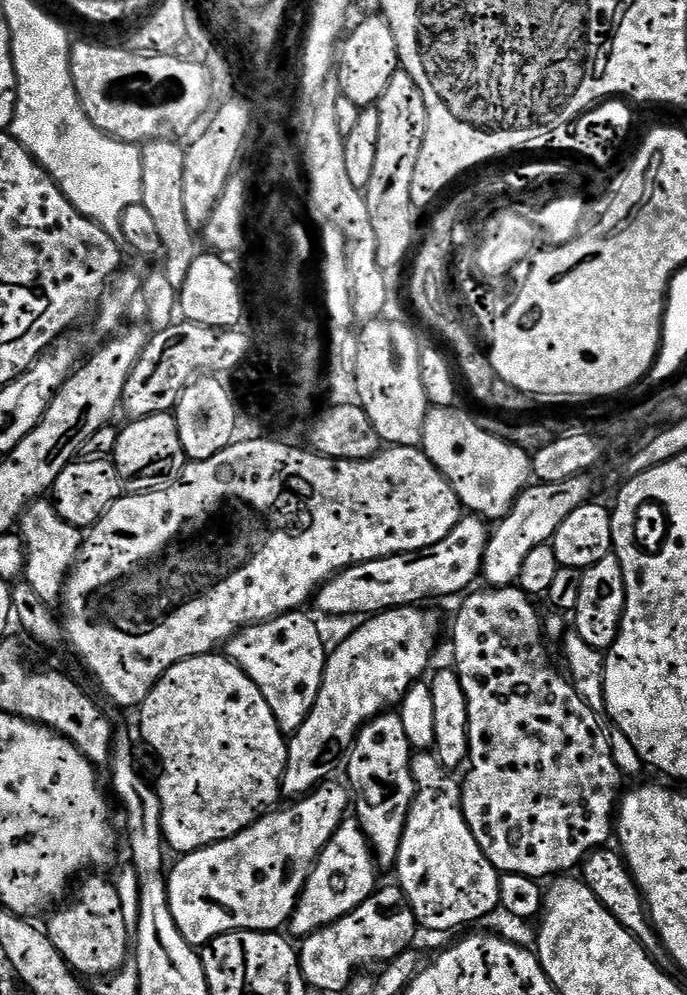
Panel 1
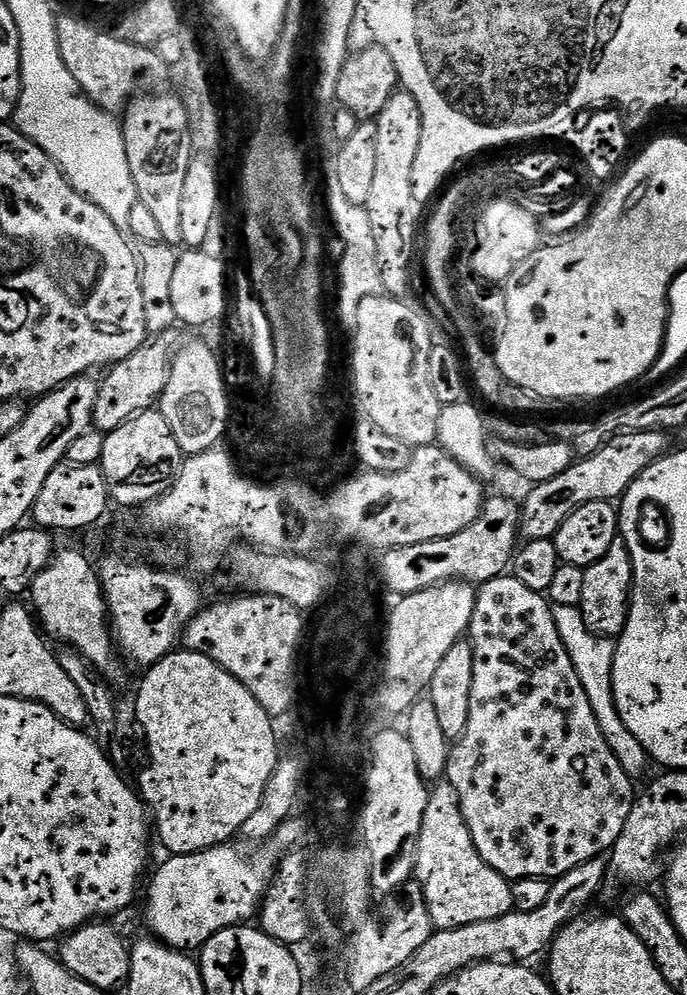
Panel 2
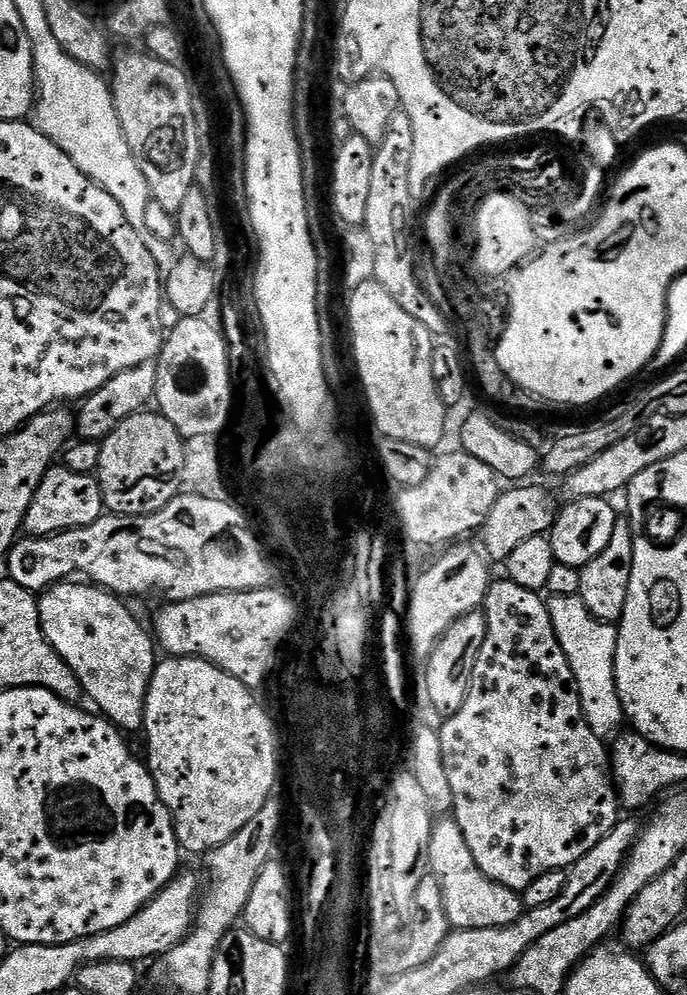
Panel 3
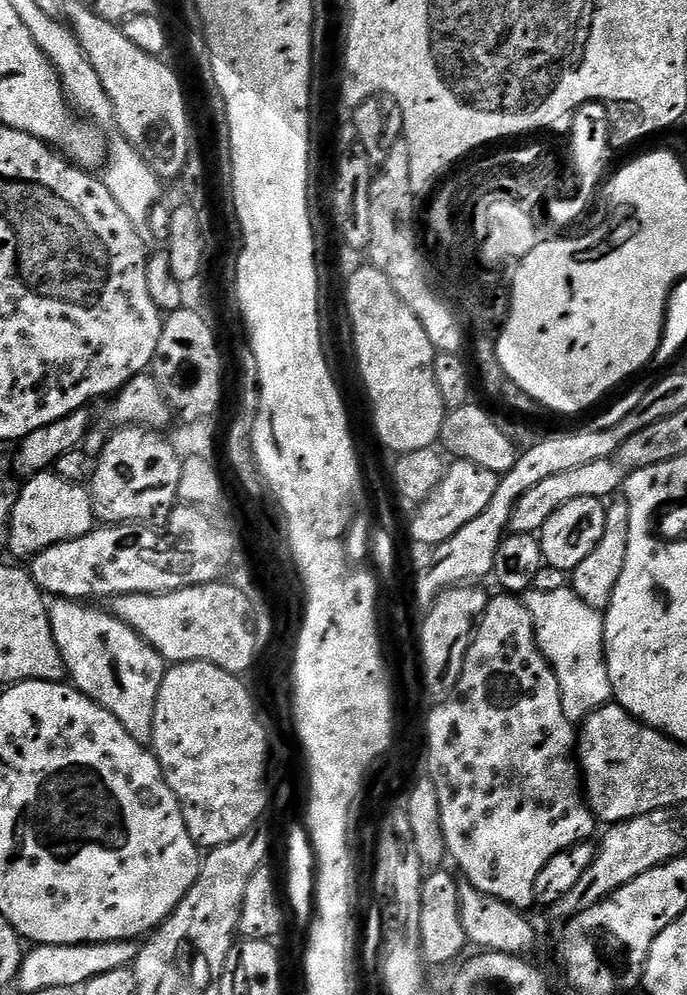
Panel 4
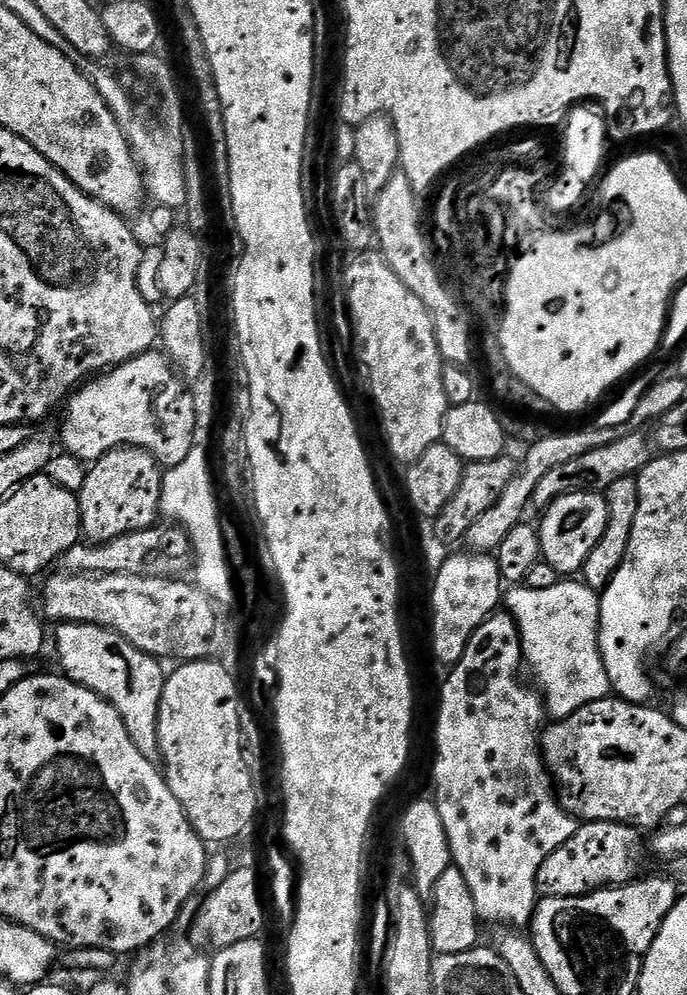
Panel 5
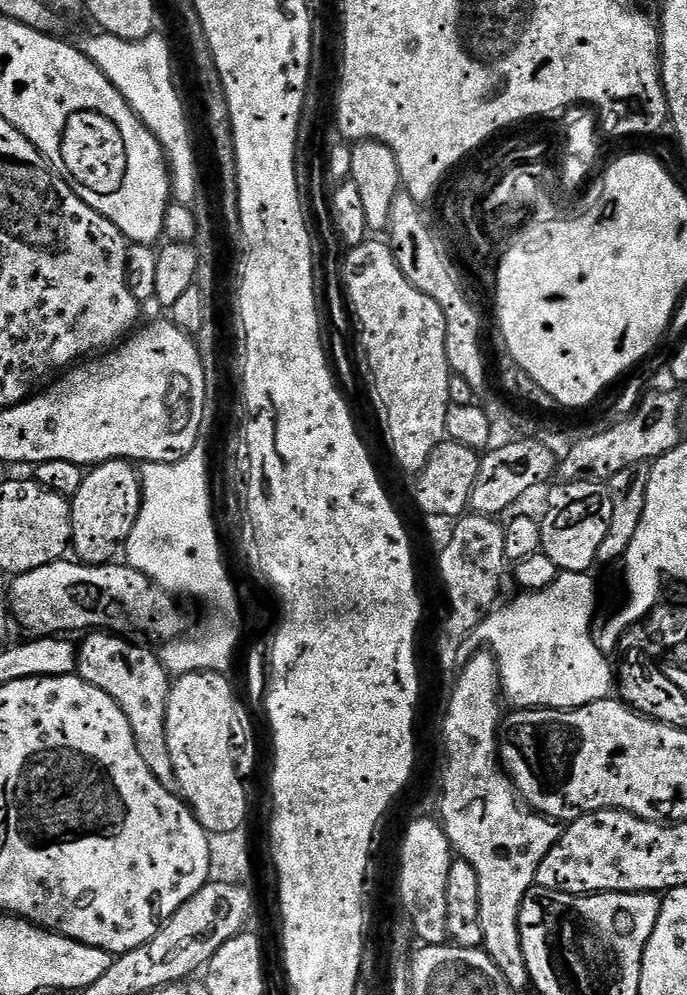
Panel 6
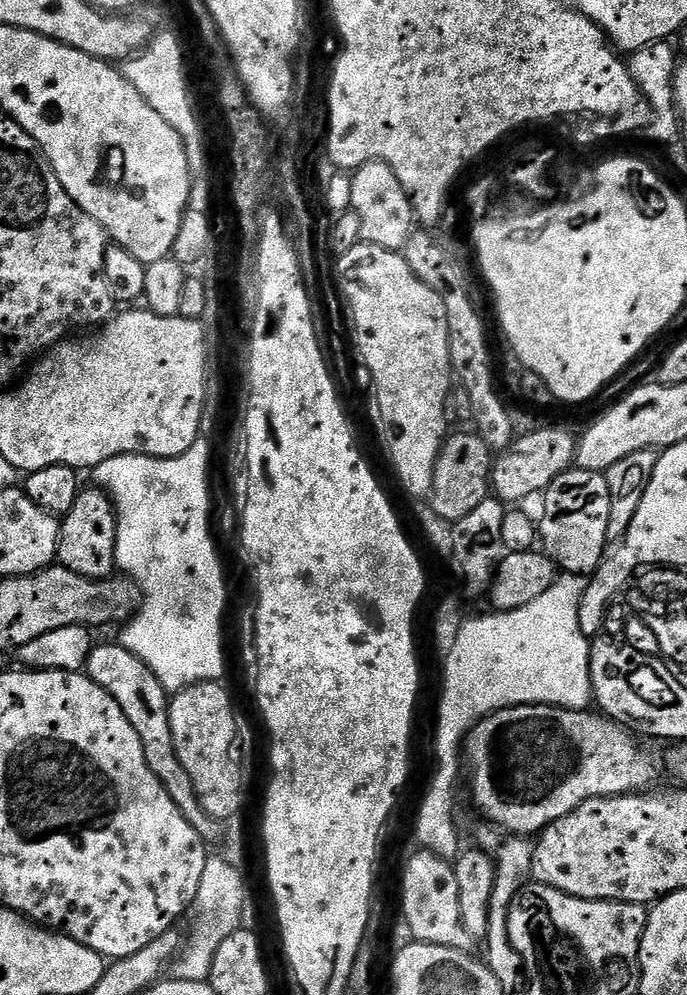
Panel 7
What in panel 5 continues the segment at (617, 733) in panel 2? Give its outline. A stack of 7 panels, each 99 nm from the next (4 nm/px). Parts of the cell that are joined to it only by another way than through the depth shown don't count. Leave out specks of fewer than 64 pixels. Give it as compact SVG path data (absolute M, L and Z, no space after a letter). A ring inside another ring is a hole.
M576 578L561 579L559 584L546 590L512 586L506 592L506 608L520 628L520 644L524 648L526 668L532 671L532 676L536 679L535 687L543 695L549 717L569 716L582 710L582 706L603 700L609 695L608 675L600 653L600 596L597 589Z

